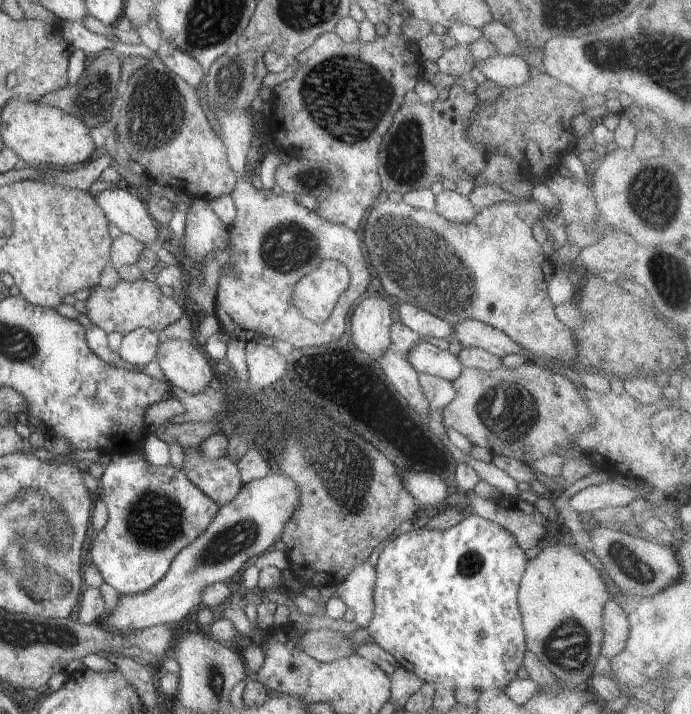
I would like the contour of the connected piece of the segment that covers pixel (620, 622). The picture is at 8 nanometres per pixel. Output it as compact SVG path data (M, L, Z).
M609 599L604 604L603 629L601 654L609 659L614 658L626 648L630 632L628 616L614 599Z

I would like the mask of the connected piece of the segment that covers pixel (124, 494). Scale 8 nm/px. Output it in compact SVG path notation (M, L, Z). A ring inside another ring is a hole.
M113 453L111 458L98 480L108 520L92 544L92 564L120 595L142 594L166 576L176 554L208 528L221 506L194 486L183 469L154 466L136 453Z

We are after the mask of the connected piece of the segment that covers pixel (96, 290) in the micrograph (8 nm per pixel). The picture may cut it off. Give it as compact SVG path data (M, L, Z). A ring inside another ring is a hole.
M145 277L135 282L120 279L115 289L110 290L104 290L96 283L89 290L90 298L84 301L88 310L86 316L92 325L107 333L120 332L121 335L126 335L137 328L146 328L158 334L186 314L186 310L174 297L165 296L156 281L151 282Z

